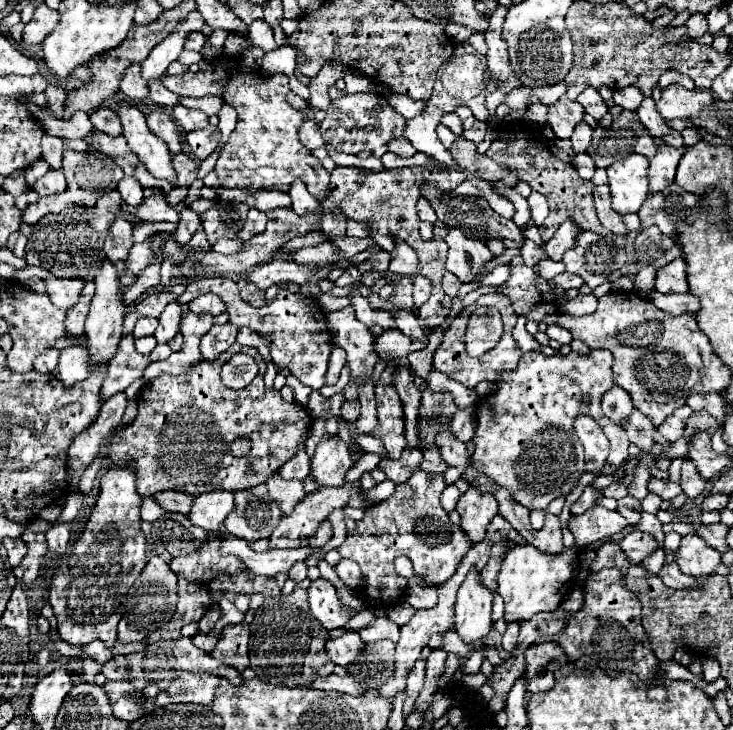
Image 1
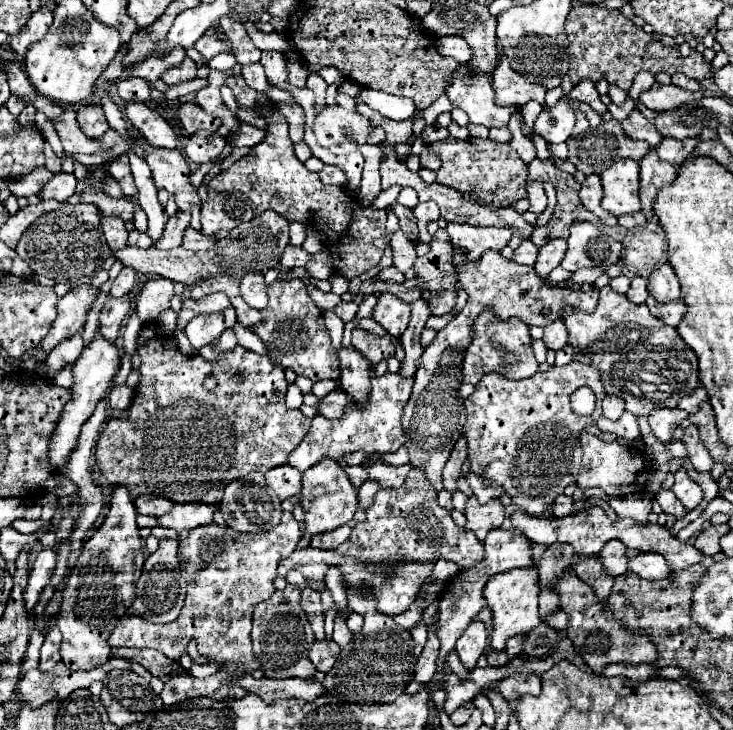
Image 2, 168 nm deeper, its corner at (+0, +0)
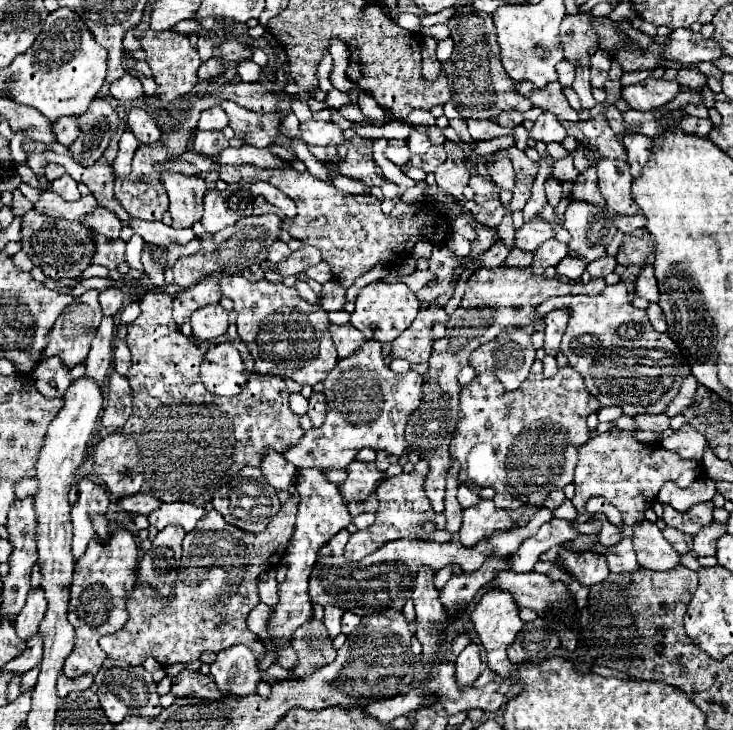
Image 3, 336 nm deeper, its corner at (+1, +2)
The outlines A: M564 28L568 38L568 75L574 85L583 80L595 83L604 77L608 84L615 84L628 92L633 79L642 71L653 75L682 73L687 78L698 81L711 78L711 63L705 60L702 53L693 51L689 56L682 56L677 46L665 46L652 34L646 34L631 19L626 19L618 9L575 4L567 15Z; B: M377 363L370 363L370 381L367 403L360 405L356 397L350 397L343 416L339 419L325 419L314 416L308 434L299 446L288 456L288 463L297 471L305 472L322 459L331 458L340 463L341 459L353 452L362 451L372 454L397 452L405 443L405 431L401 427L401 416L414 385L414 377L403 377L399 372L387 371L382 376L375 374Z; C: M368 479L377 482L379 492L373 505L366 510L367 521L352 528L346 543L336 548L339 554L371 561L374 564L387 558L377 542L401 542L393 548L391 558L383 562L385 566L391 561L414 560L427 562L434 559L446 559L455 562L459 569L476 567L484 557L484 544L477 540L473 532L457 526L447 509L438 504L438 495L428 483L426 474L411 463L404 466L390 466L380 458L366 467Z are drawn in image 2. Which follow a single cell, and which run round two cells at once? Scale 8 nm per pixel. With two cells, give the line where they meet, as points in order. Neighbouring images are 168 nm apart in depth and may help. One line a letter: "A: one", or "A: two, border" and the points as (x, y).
A: one
B: one
C: two, border (413, 467), (407, 473), (403, 483), (398, 487), (379, 489)

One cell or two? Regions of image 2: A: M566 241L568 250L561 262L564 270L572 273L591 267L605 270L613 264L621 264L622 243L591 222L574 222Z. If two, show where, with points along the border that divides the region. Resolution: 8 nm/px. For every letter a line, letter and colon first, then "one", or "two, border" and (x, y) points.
A: one

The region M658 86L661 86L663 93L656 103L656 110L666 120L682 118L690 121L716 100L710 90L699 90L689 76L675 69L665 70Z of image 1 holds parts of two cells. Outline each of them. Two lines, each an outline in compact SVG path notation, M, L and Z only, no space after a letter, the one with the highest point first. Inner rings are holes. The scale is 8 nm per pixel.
M675 69L665 70L658 81L658 86L661 86L661 90L668 88L671 84L681 84L687 90L694 90L695 88L695 84L689 76L683 75Z
M671 84L663 90L660 100L656 103L656 110L666 120L682 118L690 121L699 116L703 108L715 103L714 95L710 90L687 90L681 84Z

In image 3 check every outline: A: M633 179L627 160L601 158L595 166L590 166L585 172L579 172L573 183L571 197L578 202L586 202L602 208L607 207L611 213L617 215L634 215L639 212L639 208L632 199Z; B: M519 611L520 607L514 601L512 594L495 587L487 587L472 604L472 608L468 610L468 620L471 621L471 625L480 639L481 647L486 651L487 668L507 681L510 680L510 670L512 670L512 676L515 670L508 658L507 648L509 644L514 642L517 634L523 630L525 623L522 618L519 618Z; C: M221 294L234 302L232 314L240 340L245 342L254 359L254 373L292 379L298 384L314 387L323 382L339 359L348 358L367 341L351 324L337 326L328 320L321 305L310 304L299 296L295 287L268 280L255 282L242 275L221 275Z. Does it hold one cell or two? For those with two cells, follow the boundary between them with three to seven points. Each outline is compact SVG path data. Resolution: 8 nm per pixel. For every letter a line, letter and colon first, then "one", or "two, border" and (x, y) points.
A: two, border (595, 166), (596, 182), (605, 206)
B: one
C: two, border (330, 322), (328, 329), (339, 358)

